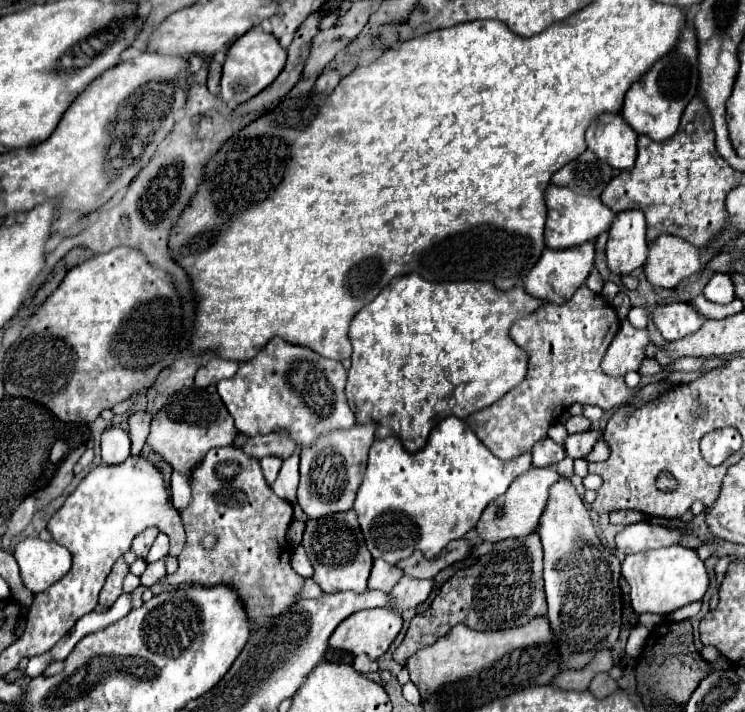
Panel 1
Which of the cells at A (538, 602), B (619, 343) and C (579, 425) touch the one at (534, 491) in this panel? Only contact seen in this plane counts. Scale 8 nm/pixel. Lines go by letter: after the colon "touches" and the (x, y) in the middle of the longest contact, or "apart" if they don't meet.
A: touches (515, 537)
B: apart
C: apart

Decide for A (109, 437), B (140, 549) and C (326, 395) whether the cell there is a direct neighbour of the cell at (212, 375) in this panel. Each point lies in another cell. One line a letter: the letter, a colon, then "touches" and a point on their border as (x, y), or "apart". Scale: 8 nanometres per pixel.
A: apart
B: apart
C: touches (230, 377)

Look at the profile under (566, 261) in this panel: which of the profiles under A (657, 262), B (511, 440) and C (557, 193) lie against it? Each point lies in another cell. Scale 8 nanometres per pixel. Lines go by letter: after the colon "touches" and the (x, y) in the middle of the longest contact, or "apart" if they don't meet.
A: apart
B: touches (567, 300)
C: touches (569, 249)

